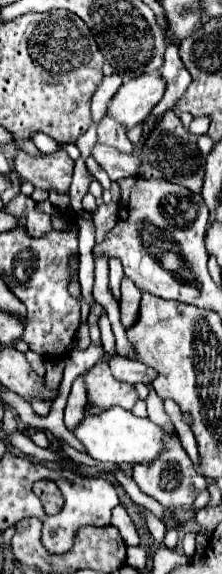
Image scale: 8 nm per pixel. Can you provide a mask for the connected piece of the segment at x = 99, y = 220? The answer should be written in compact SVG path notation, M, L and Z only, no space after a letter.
M116 202L100 204L94 212L92 220L94 220L94 226L96 226L96 242L100 242L104 238L104 234L114 228L114 206L116 206Z

